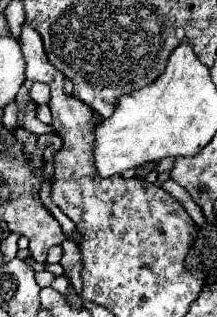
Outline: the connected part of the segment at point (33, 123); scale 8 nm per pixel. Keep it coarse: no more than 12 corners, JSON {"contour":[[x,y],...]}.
{"contour":[[25,103],[23,127],[35,135],[56,133],[35,115],[35,103]]}

